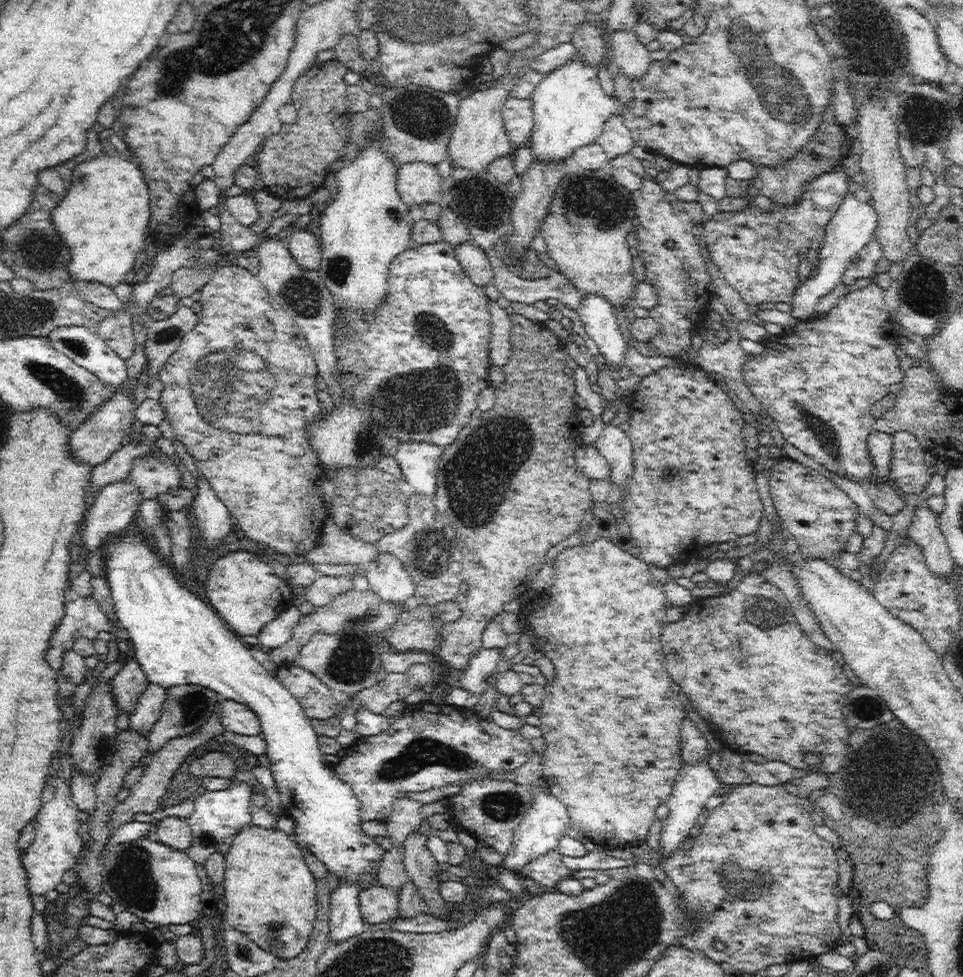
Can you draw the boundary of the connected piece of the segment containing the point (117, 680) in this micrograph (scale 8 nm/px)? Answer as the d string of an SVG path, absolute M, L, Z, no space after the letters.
M136 658L122 662L122 669L111 680L113 698L121 712L132 714L142 692L149 686L148 677Z

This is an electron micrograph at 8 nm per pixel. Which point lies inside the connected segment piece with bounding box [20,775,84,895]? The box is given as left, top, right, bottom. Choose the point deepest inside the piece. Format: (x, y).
(56, 847)

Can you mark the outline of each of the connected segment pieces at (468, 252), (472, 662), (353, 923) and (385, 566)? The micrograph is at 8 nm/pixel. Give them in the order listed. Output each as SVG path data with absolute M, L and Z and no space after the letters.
M466 241L459 244L455 250L459 264L463 266L464 272L472 283L476 283L478 286L492 283L494 270L480 246L474 245L471 241Z
M502 649L480 650L468 661L462 676L458 678L458 686L463 687L476 696L484 694L486 690L486 680L492 672L496 671L496 665L500 662Z
M344 879L332 893L329 916L331 944L340 944L365 931L358 907L358 898L362 890L360 884L364 884L364 881Z
M380 552L363 570L369 589L386 602L402 605L415 595L415 584L404 565L389 552Z

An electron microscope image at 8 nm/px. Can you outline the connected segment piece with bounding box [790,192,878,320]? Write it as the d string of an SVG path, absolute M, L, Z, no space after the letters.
M846 193L840 208L832 215L828 226L825 228L822 248L818 250L820 263L814 268L810 268L811 275L805 282L800 282L798 288L794 290L792 298L791 315L799 320L812 319L816 317L816 304L822 296L826 296L842 283L844 271L851 266L857 258L857 252L868 244L874 236L878 224L878 215L872 207L870 199L863 193L856 195Z

